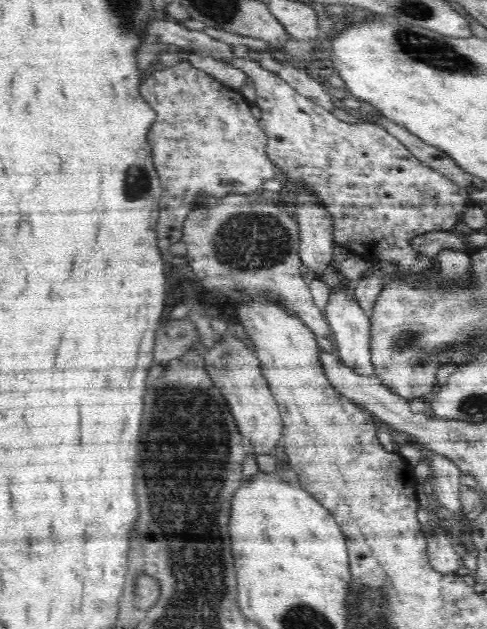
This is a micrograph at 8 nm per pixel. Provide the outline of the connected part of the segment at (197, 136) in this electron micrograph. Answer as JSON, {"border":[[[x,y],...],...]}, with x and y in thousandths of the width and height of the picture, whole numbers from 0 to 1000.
{"border":[[[366,100],[361,107],[337,113],[316,110],[316,116],[283,140],[302,167],[320,181],[316,196],[306,199],[304,224],[316,240],[316,266],[329,283],[329,342],[320,361],[322,385],[331,402],[341,402],[357,386],[376,378],[376,359],[386,342],[415,329],[415,316],[456,315],[468,308],[515,308],[538,299],[550,285],[573,281],[567,264],[544,243],[550,215],[534,202],[532,191],[515,180],[515,164],[499,151],[439,127],[421,113],[386,100]]]}

